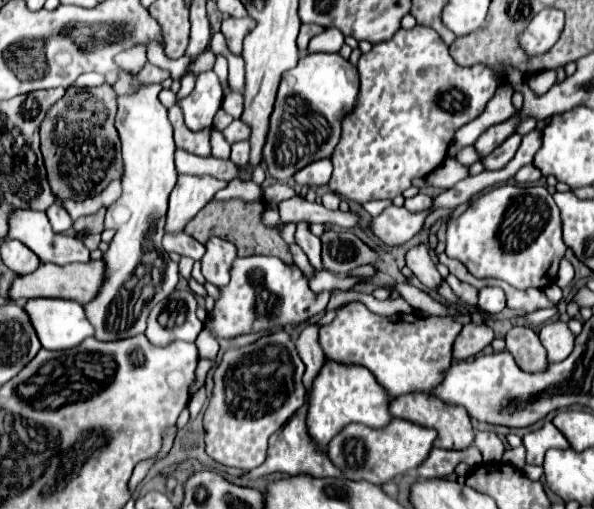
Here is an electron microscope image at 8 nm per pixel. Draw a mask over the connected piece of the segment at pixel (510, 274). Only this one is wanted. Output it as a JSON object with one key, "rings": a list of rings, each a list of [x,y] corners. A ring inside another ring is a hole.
{"rings":[[[496,186],[480,194],[456,220],[448,222],[446,254],[450,258],[460,260],[476,278],[500,278],[518,290],[550,286],[556,280],[564,252],[558,206],[542,186]]]}

